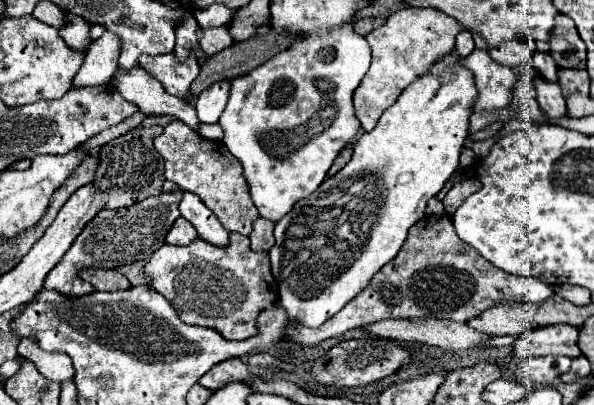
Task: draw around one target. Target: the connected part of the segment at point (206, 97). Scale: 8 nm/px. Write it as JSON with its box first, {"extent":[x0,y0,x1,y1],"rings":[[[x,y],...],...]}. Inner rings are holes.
{"extent":[197,81,231,123],"rings":[[[219,81],[209,85],[197,95],[197,115],[203,123],[217,123],[229,99],[231,81]]]}

